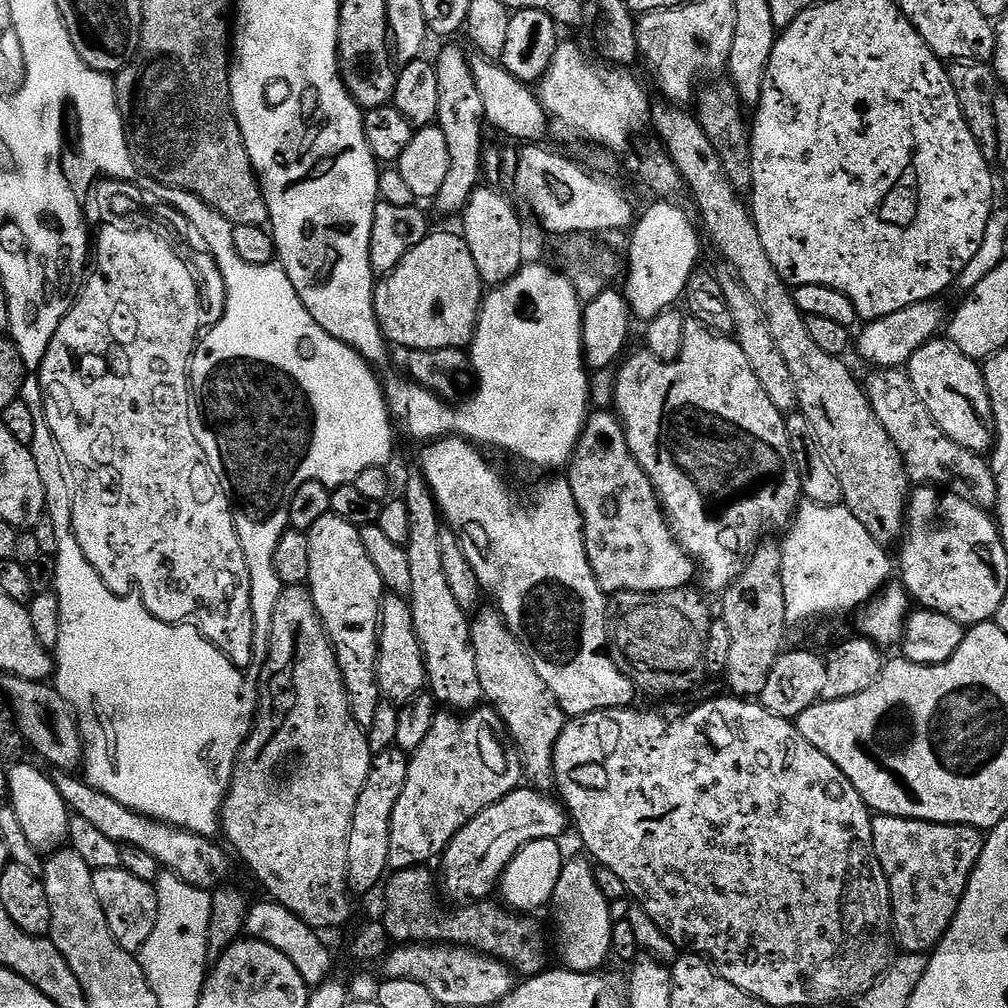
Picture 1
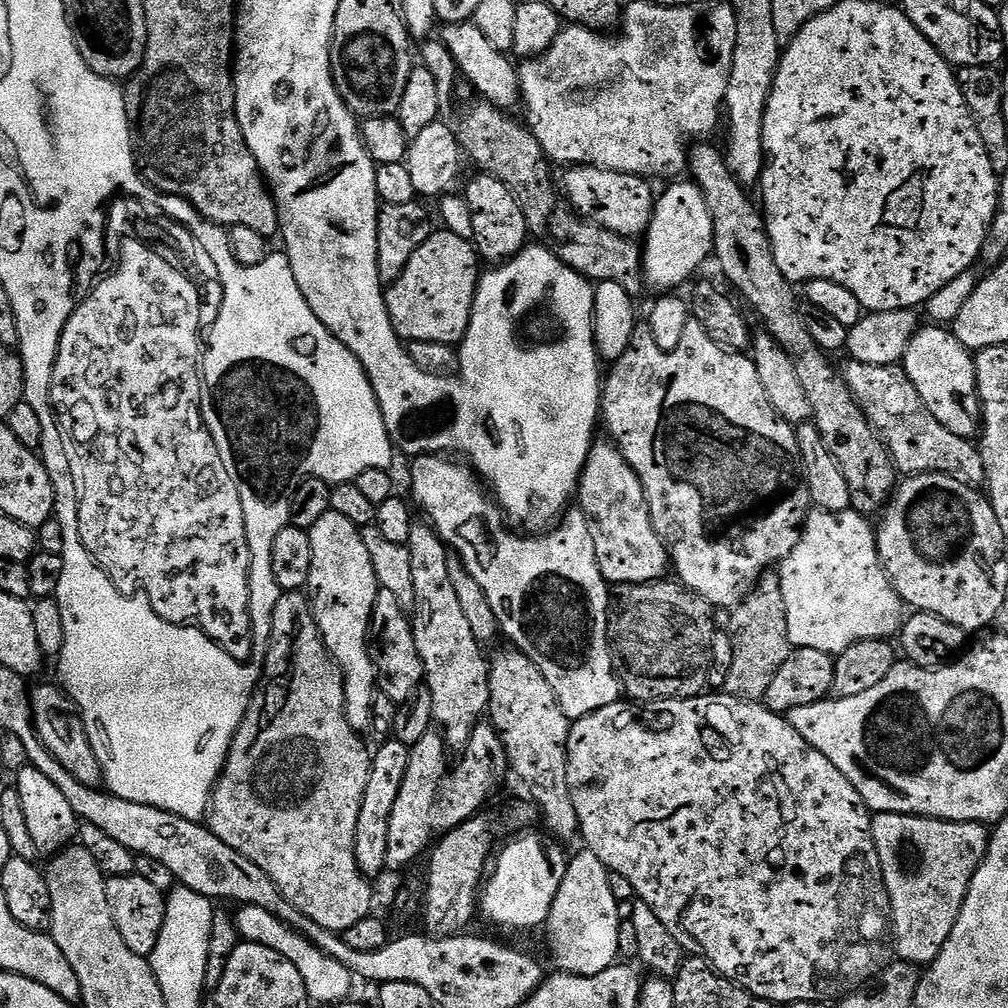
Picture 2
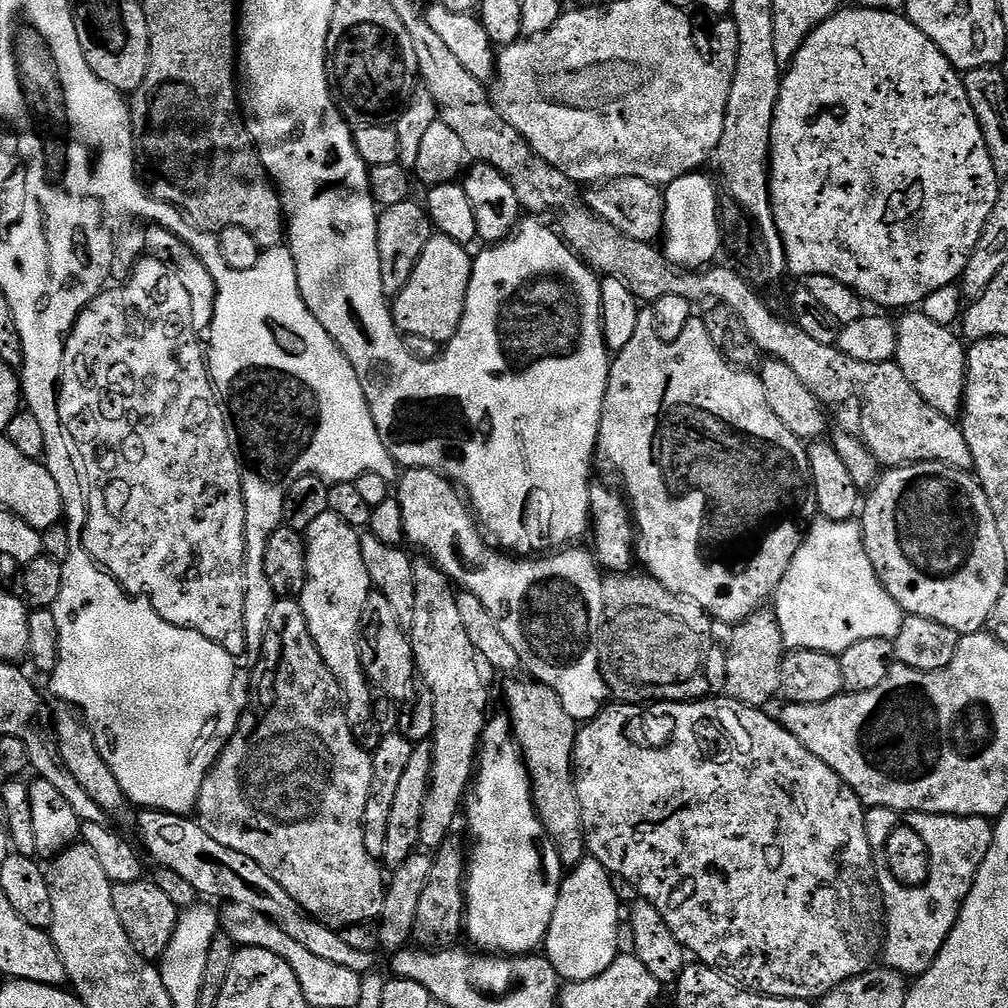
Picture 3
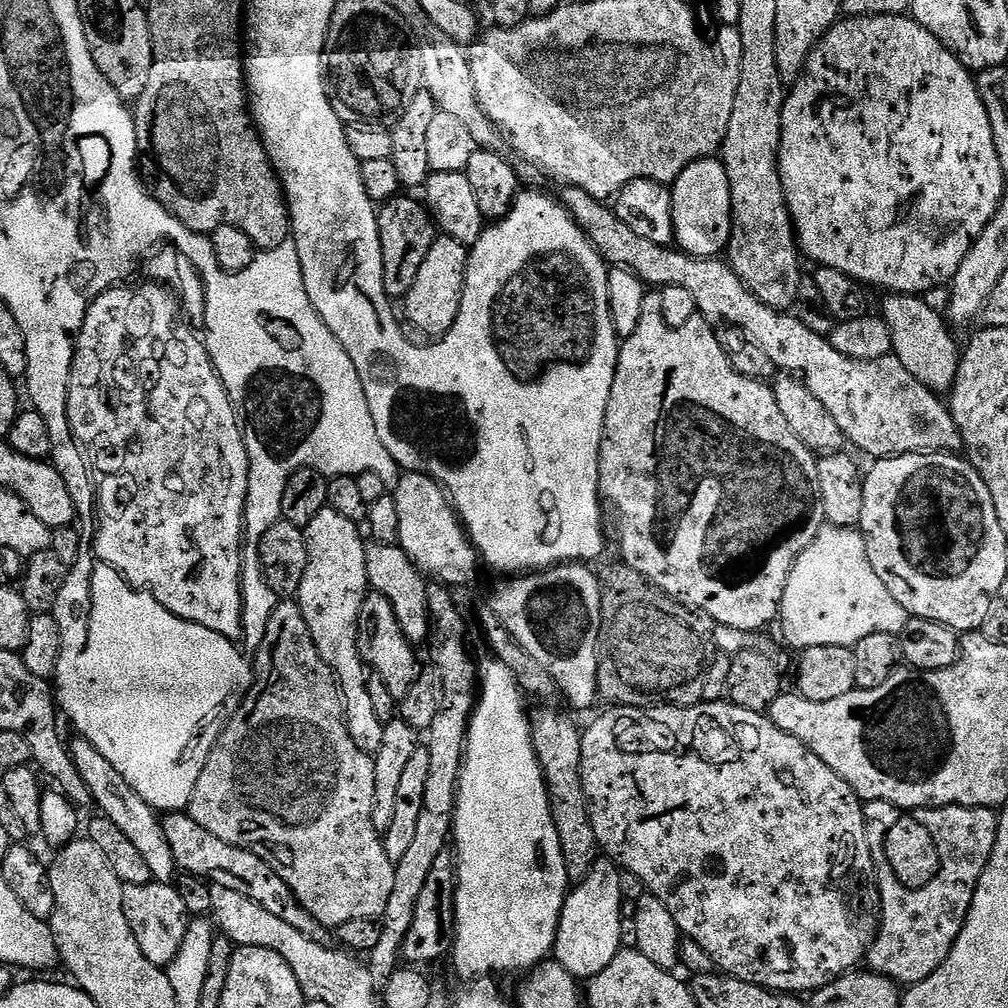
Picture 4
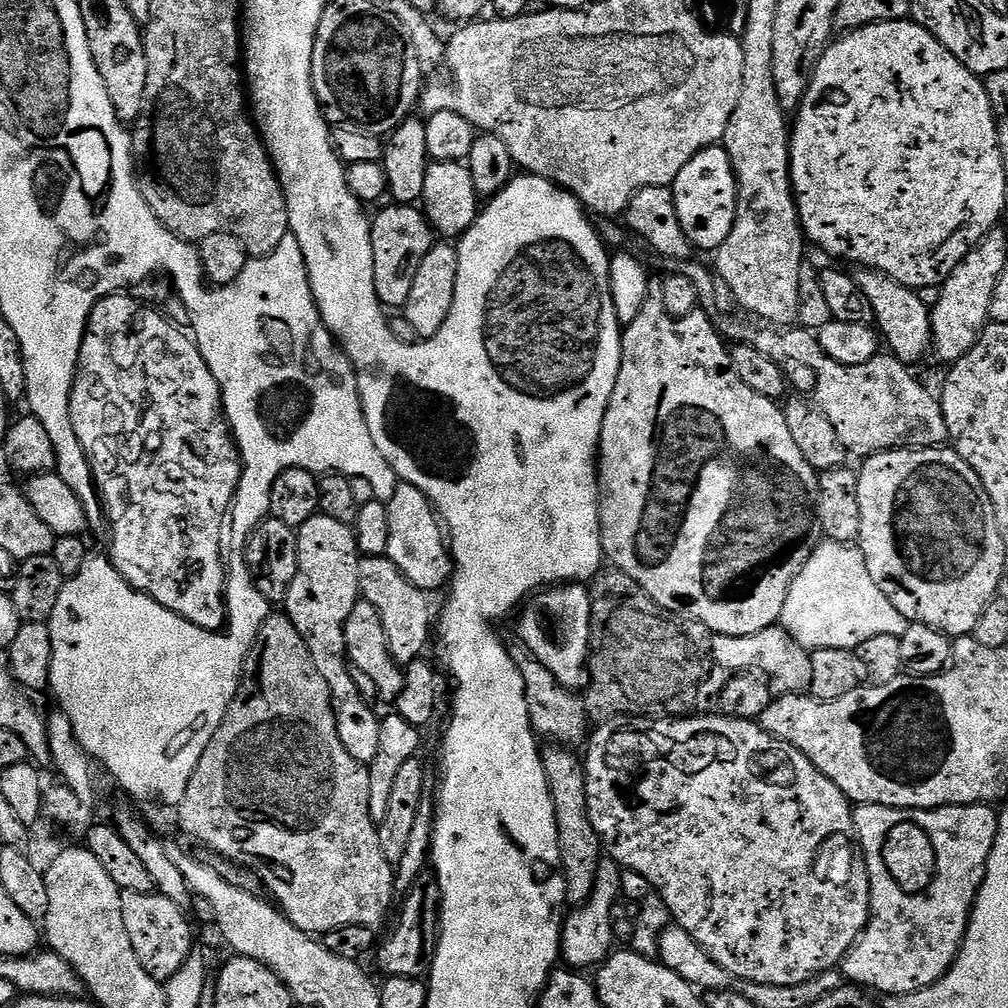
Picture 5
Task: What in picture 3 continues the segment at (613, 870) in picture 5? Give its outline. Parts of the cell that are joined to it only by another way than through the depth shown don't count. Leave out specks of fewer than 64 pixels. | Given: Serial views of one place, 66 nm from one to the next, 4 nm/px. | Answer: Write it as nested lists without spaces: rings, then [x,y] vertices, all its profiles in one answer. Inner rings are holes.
[[[586,856],[563,877],[550,930],[542,945],[559,979],[567,983],[589,981],[616,961],[618,926],[622,923],[622,905],[616,890],[612,874],[591,856]]]

